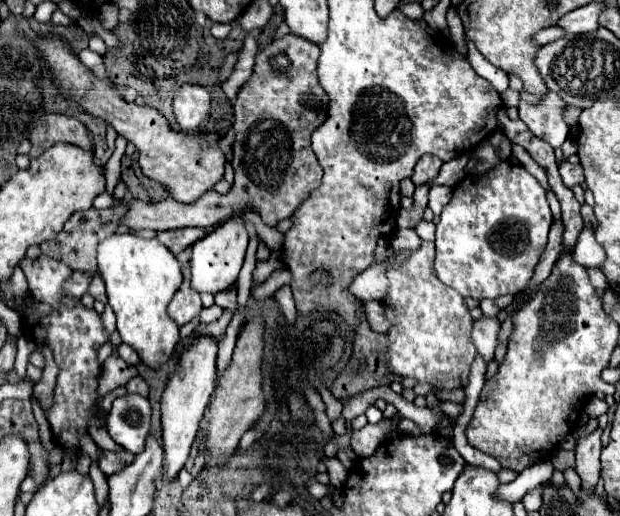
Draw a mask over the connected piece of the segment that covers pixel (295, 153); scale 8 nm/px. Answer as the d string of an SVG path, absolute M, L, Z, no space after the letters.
M293 33L273 39L255 57L253 75L239 89L233 103L233 129L237 139L231 163L235 169L235 183L227 195L207 191L193 203L179 203L173 197L159 203L127 199L129 211L121 223L135 231L167 231L181 227L203 227L211 231L227 219L243 215L245 207L257 211L263 223L271 227L293 215L301 201L305 201L323 179L323 167L317 163L311 149L311 133L325 123L329 111L329 95L317 79L317 57L319 45Z

